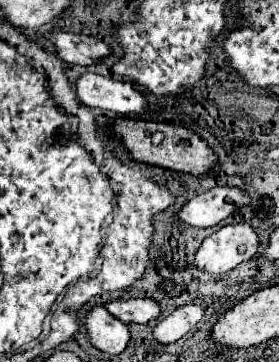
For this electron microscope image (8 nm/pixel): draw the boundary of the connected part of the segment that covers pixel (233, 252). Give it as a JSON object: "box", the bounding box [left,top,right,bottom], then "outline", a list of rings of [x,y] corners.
{"box":[196,223,258,273],"outline":[[[248,223],[224,225],[204,239],[196,251],[196,267],[208,273],[228,273],[258,251],[258,237]]]}

